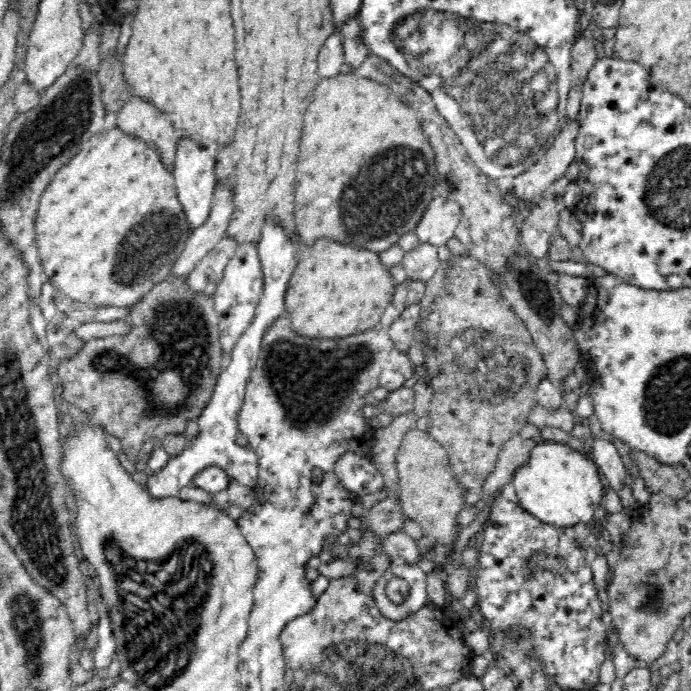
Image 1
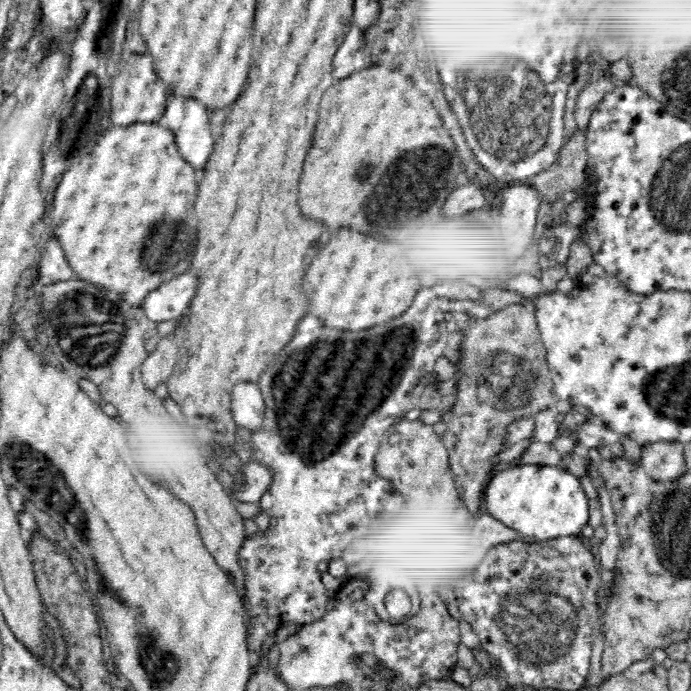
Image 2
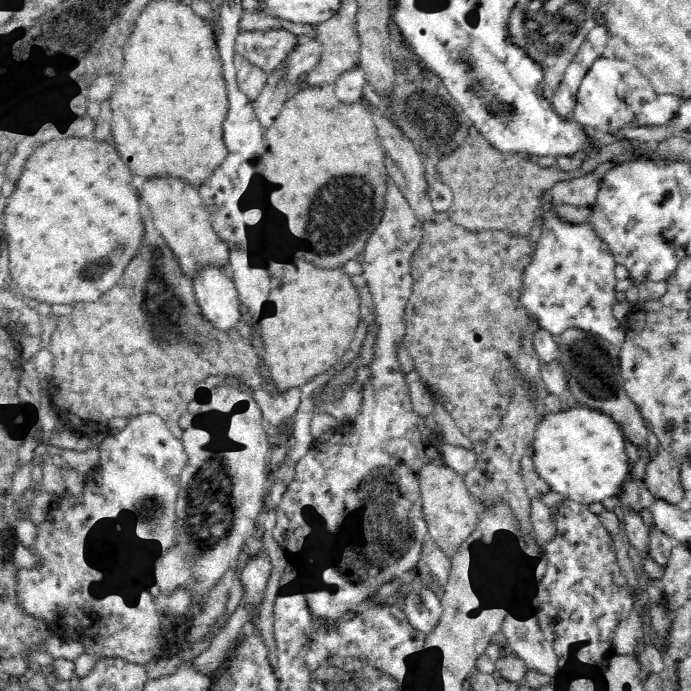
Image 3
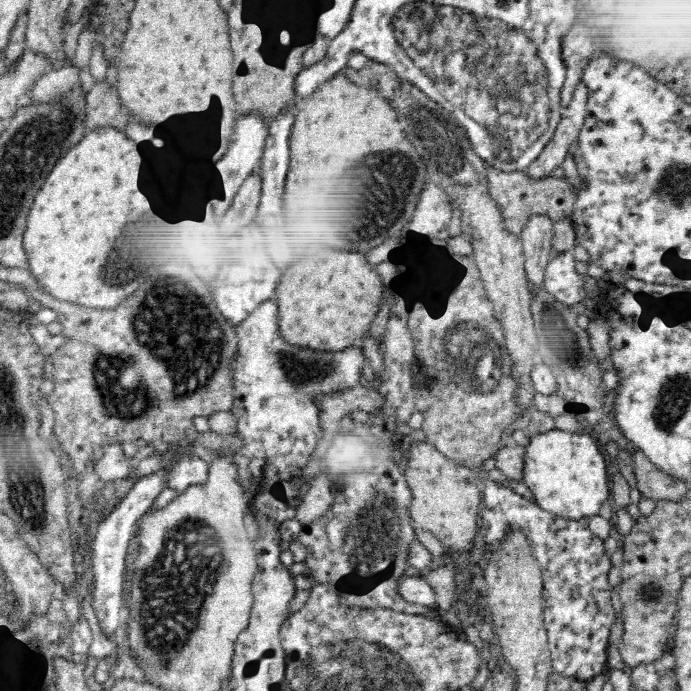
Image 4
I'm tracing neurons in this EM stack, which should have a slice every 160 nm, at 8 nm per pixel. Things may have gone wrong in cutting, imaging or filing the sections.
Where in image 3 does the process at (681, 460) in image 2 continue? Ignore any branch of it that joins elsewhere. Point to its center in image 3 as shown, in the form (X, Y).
(664, 478)

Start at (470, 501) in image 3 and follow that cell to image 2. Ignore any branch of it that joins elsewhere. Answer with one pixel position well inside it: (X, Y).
(410, 454)

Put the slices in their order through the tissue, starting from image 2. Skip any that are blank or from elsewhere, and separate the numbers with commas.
2, 1, 4, 3

